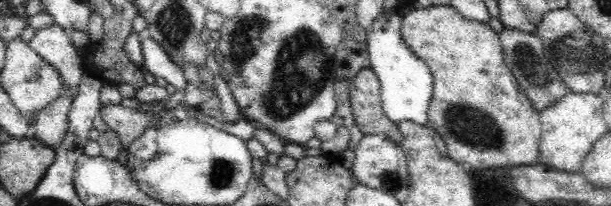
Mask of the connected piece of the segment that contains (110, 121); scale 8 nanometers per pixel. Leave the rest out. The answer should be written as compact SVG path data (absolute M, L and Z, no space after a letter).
M118 98L108 106L102 106L101 103L98 113L104 120L107 129L112 129L112 131L118 133L123 145L122 154L126 152L126 148L131 141L134 141L144 132L155 114L152 108L135 109L125 107L119 103Z

